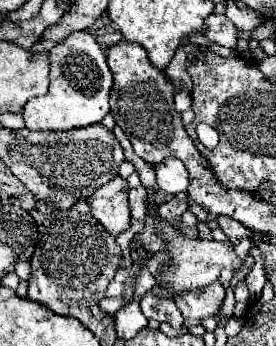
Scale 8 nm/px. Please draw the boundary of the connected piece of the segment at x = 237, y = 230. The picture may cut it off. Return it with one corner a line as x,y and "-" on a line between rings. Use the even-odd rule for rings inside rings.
218,217
218,223
220,223
220,229
228,235
232,245
238,245
242,237
250,237
250,239
254,237
254,233
250,229
246,229
244,225
240,225
238,221
234,221
230,217

